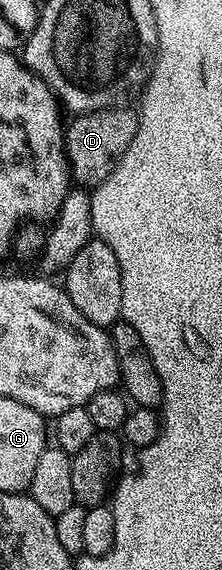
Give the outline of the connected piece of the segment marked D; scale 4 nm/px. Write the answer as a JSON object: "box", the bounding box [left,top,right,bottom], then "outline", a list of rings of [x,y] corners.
{"box":[63,107,139,187],"outline":[[[116,107],[102,109],[96,113],[81,113],[75,121],[66,126],[63,147],[67,150],[67,164],[71,166],[74,184],[79,187],[94,187],[101,184],[110,175],[121,155],[133,143],[133,135],[137,135],[139,118],[134,108]]]}

